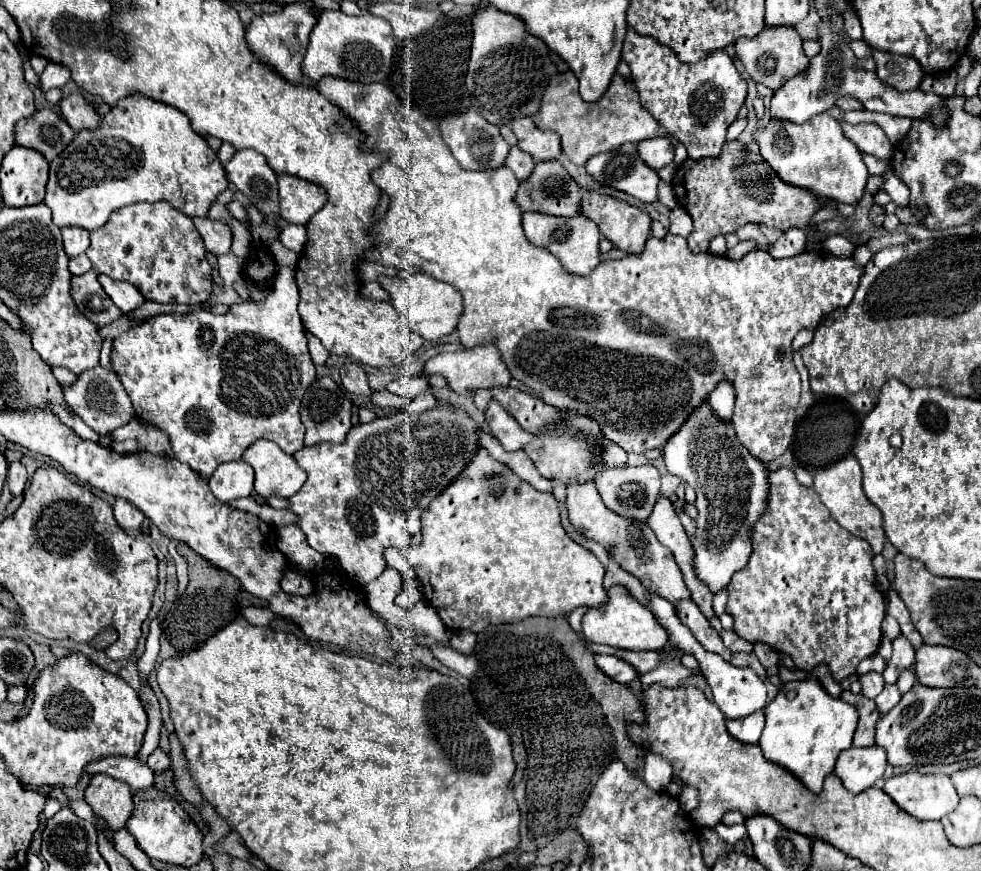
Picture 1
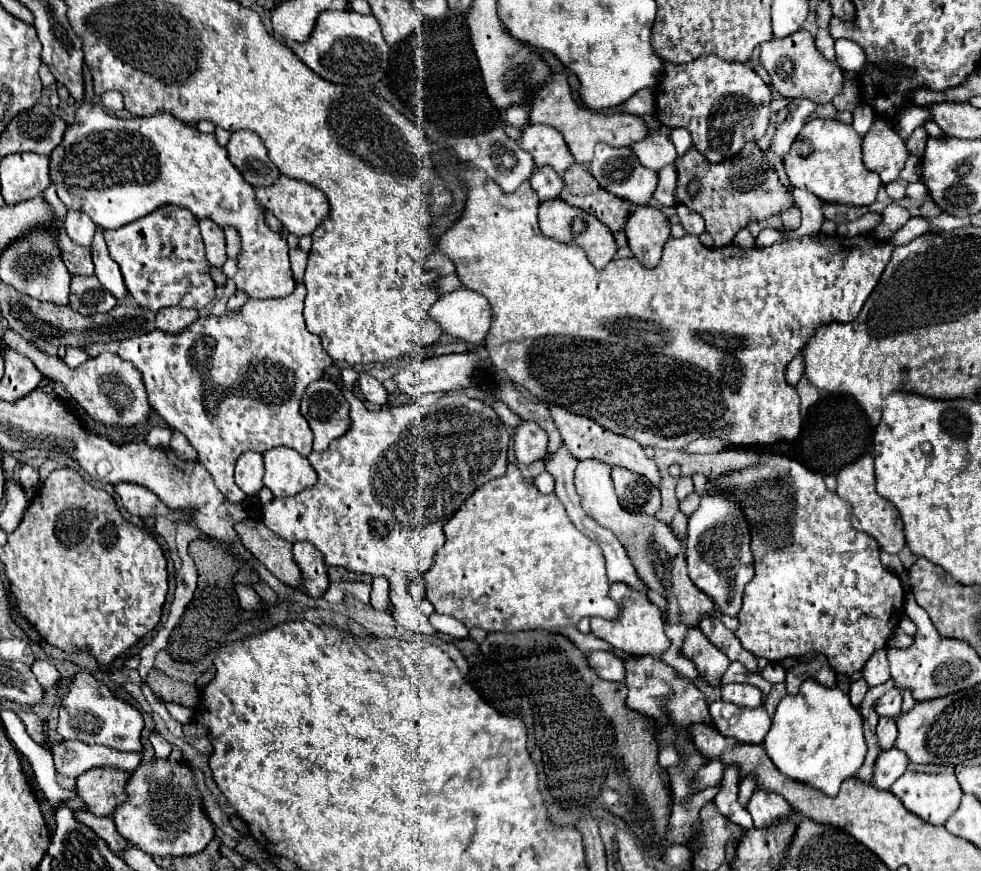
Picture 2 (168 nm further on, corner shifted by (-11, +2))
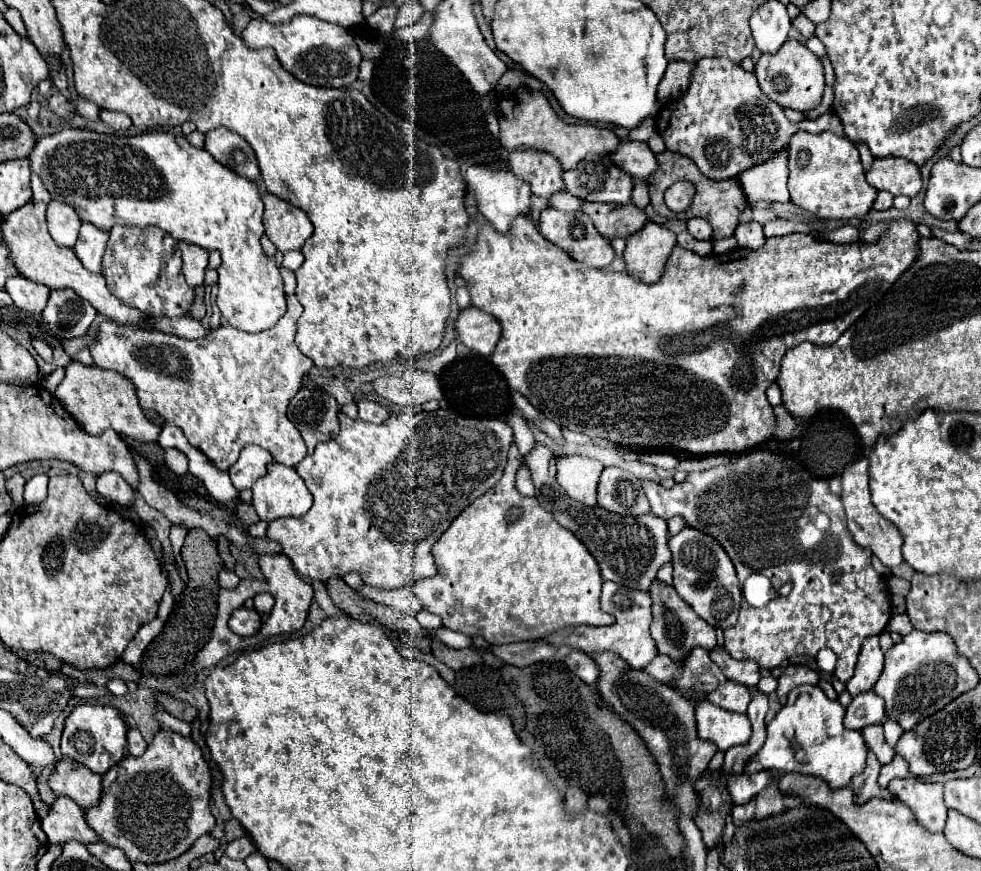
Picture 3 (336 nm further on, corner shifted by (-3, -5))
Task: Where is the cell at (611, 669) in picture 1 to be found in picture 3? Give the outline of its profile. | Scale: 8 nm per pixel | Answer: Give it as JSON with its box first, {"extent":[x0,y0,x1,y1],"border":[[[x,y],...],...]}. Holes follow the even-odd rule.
{"extent":[565,649,599,685],"border":[[[579,649],[571,651],[565,659],[567,667],[579,677],[583,679],[587,685],[597,685],[597,679],[599,679],[599,667],[595,663],[595,659],[589,655],[589,653],[583,653]]]}

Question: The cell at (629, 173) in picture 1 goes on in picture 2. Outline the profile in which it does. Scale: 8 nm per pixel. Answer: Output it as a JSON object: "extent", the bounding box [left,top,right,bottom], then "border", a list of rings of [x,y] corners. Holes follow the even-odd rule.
{"extent":[587,144,657,206],"border":[[[607,144],[595,146],[595,156],[591,164],[587,166],[591,176],[599,182],[599,186],[619,198],[625,198],[637,206],[649,204],[653,198],[653,192],[657,188],[657,172],[651,172],[649,168],[643,168],[637,160],[637,156],[631,152],[631,148],[613,148]]]}

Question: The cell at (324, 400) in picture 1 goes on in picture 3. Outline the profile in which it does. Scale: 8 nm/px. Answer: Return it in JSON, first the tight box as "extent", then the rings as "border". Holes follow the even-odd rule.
{"extent":[287,389,339,453],"border":[[[301,389],[291,399],[287,417],[303,435],[307,453],[313,453],[317,443],[329,441],[339,433],[337,411],[335,397],[323,389]]]}

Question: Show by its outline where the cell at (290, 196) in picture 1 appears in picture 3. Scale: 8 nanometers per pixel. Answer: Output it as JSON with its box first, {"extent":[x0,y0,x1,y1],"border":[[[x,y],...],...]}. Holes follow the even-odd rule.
{"extent":[261,191,313,253],"border":[[[263,191],[261,199],[265,205],[263,225],[267,237],[283,253],[301,249],[303,243],[313,235],[313,223],[309,215],[301,207],[295,207],[285,199],[277,199],[277,195],[269,195],[269,191]]]}

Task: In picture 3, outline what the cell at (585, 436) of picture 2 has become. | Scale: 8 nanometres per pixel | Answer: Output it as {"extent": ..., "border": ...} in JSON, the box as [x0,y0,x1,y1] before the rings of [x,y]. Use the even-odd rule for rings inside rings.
{"extent":[641,451,891,683],"border":[[[751,451],[735,457],[729,465],[689,473],[683,483],[671,489],[649,479],[641,479],[641,483],[657,517],[671,519],[681,515],[689,527],[713,535],[731,557],[741,583],[753,573],[769,577],[775,597],[761,609],[743,601],[737,623],[725,631],[725,649],[733,659],[751,659],[759,663],[759,667],[773,669],[781,665],[781,661],[797,655],[817,657],[817,653],[827,647],[837,655],[833,675],[843,683],[853,677],[863,641],[883,633],[891,619],[891,595],[885,581],[871,565],[871,551],[859,547],[847,531],[839,495],[829,493],[823,479],[811,477],[787,457],[769,451]]]}

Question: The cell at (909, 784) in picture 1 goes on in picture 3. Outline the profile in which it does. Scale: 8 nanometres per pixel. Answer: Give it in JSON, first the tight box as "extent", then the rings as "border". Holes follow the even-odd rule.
{"extent":[887,777,947,833],"border":[[[915,777],[893,779],[887,787],[895,799],[903,801],[919,821],[919,825],[931,833],[941,833],[947,819],[947,807],[943,803],[943,783],[929,783]]]}

